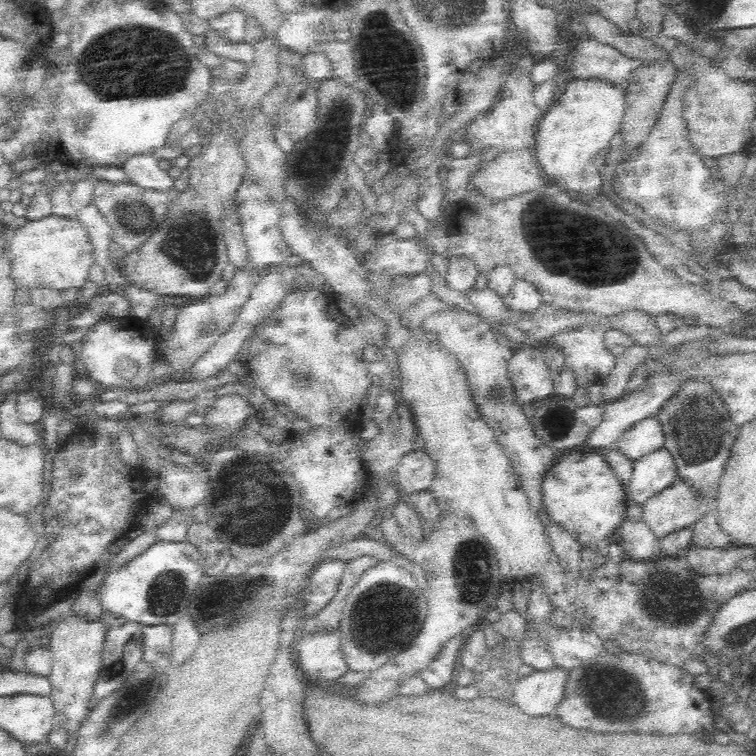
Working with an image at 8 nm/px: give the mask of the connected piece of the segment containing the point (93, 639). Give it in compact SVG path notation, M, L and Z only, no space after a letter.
M70 616L58 624L52 632L50 652L52 652L52 669L47 679L52 688L51 699L55 708L53 723L62 727L68 734L77 732L90 713L94 701L94 690L102 669L102 652L106 627L102 620L92 622L85 618Z

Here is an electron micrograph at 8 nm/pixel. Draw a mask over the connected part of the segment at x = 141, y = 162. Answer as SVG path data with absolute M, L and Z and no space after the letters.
M152 155L130 156L120 168L126 173L127 181L142 188L152 190L173 190L174 182L167 170L160 168L159 159Z

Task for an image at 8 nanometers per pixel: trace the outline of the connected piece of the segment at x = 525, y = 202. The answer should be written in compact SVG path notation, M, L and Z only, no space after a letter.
M540 190L540 192L524 192L524 194L510 196L510 198L506 198L506 200L491 200L479 193L478 196L467 195L464 201L458 201L455 204L457 211L460 212L460 214L456 214L456 216L462 216L462 218L454 224L454 226L456 226L456 228L454 228L456 234L450 234L448 256L464 256L470 258L476 265L479 274L484 275L487 275L498 266L509 266L514 271L514 276L517 276L518 279L527 280L538 289L543 304L553 306L558 310L582 312L582 315L598 315L600 318L617 316L622 312L627 312L627 310L639 310L656 317L662 314L672 314L680 320L684 318L696 319L698 323L712 326L717 330L720 329L720 331L732 331L732 333L735 331L744 331L744 333L746 333L749 330L751 326L751 316L745 314L743 310L740 310L740 308L732 304L732 302L723 299L720 295L714 294L712 289L699 285L699 279L694 279L692 276L677 269L664 268L650 255L644 242L636 236L636 234L632 233L627 226L622 228L624 222L620 216L612 216L612 218L610 218L610 216L604 214L602 210L592 208L592 201L590 201L590 204L584 204L584 200L575 196L572 204L570 204L570 206L572 206L572 218L570 218L570 212L566 210L568 206L557 204L554 200L555 198L552 198L552 196L552 192L544 192L544 190Z

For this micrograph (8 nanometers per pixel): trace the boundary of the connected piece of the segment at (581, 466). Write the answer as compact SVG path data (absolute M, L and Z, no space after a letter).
M600 451L568 453L555 461L542 482L544 515L569 532L582 547L595 546L618 532L629 504L625 485L616 478Z

